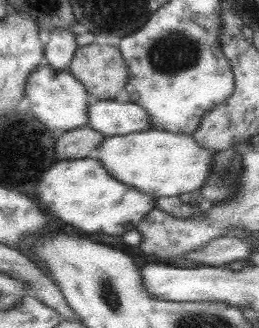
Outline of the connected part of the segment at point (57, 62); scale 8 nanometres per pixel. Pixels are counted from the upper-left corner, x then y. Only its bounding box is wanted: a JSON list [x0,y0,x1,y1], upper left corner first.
[43,29,76,70]

